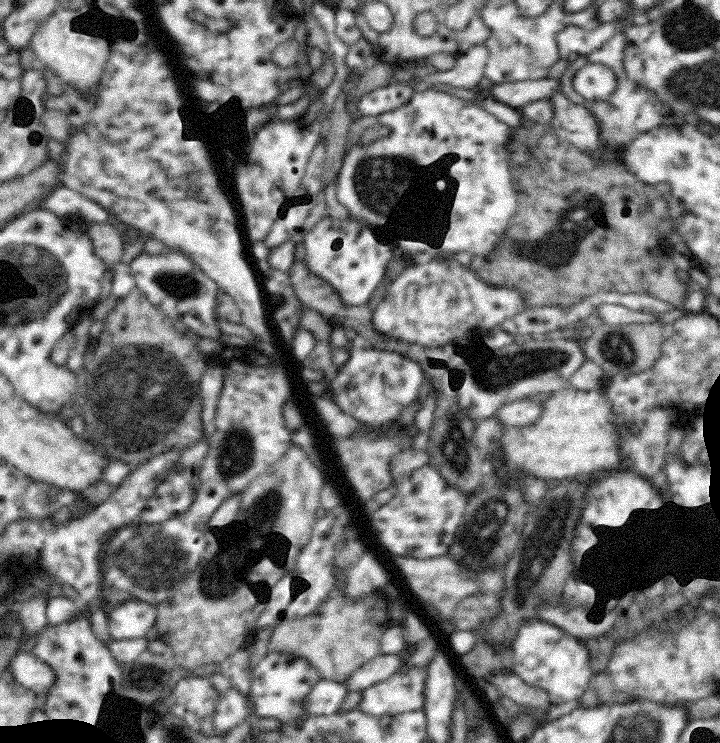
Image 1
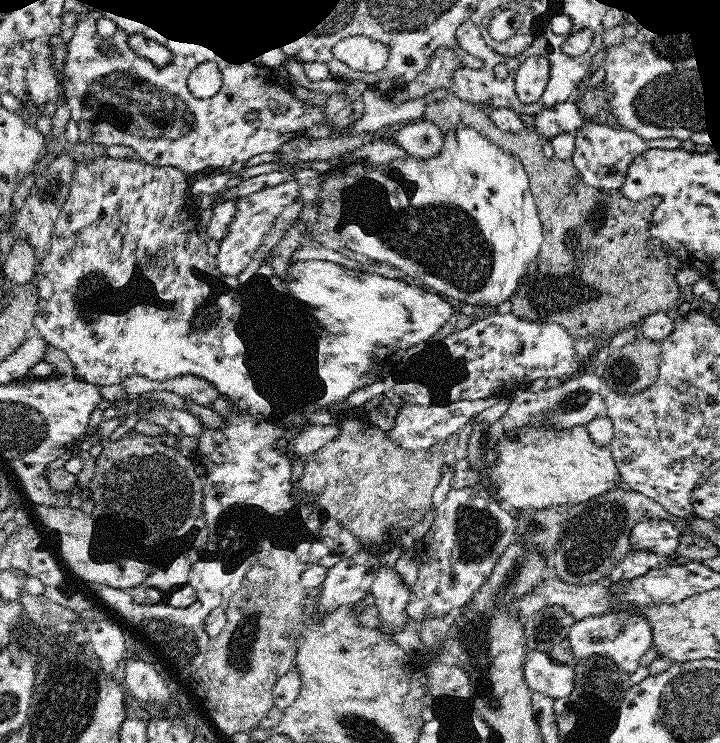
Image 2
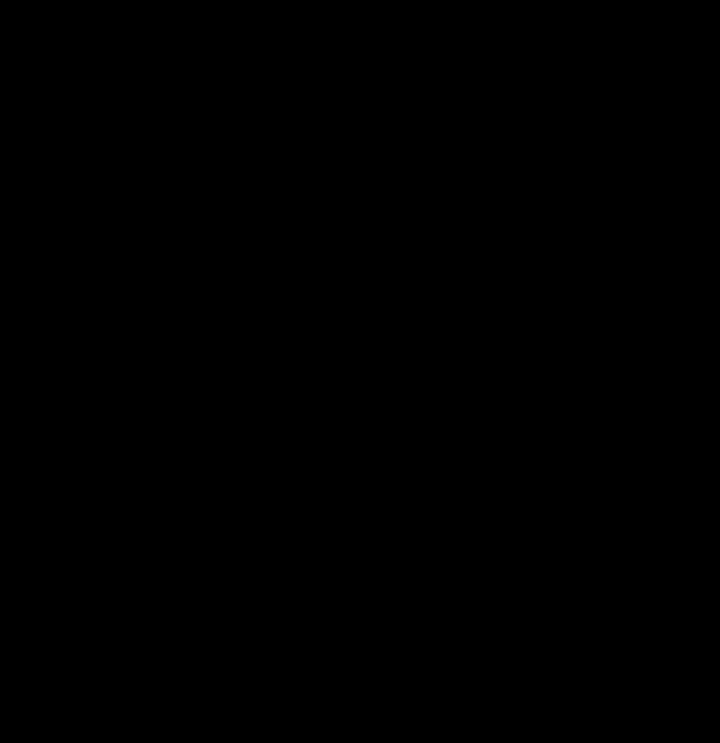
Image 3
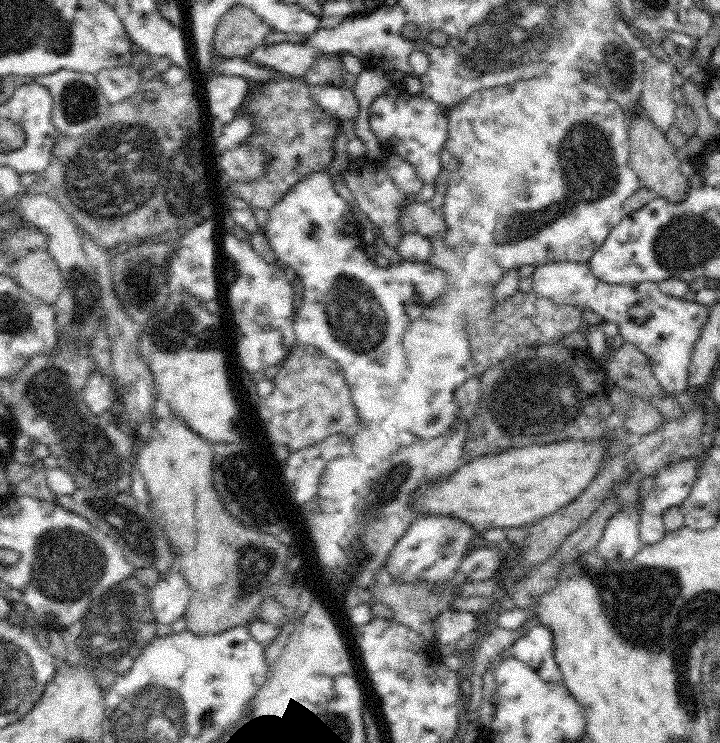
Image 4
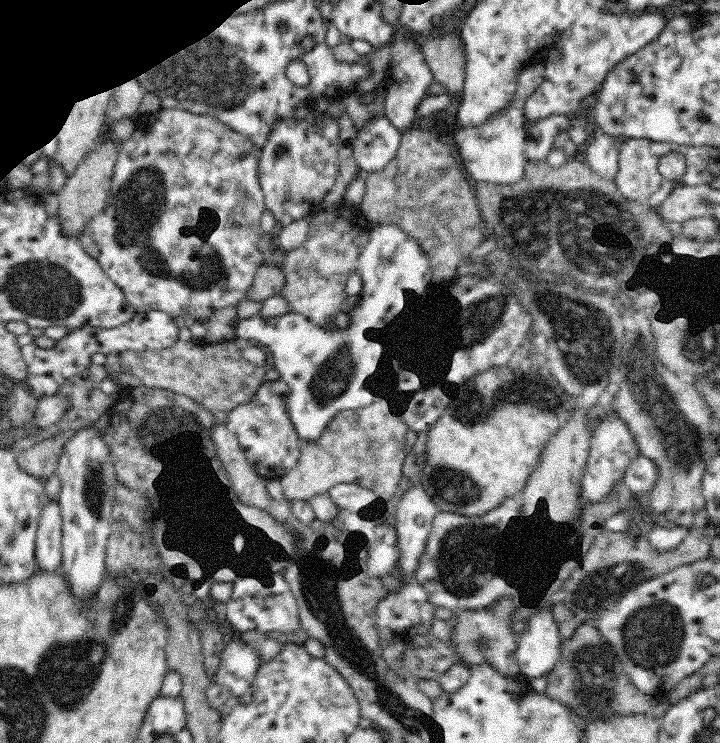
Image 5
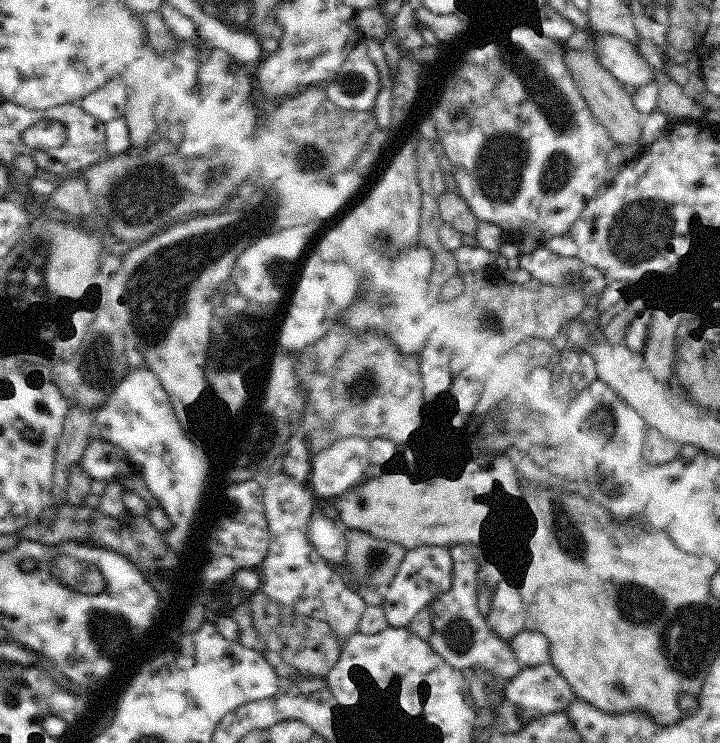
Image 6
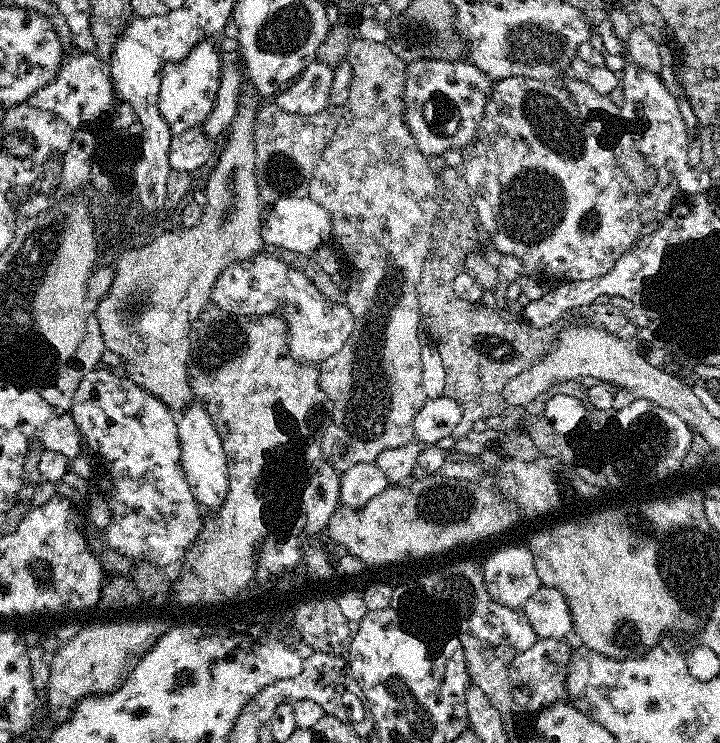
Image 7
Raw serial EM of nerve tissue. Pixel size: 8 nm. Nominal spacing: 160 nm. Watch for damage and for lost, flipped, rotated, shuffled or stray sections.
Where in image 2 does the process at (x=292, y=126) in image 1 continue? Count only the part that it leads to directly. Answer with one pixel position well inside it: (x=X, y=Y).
(x=256, y=212)

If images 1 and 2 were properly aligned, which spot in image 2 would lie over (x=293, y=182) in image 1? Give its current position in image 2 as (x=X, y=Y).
(x=269, y=225)

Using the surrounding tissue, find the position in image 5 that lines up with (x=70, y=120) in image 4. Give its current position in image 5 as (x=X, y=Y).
(x=638, y=182)

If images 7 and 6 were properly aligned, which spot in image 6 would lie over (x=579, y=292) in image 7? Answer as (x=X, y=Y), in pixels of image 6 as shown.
(x=554, y=243)

